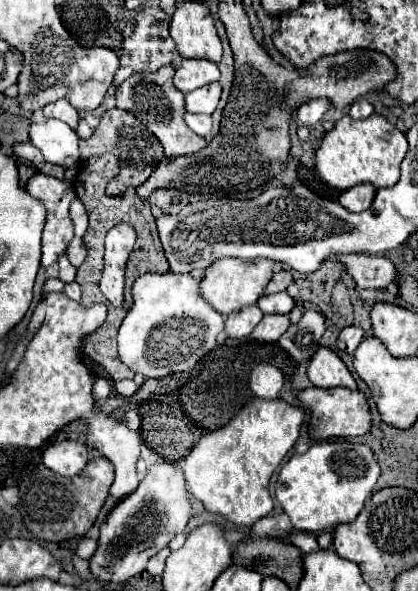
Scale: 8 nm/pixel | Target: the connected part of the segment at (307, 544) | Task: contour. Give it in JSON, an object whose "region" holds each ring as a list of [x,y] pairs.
{"region":[[[298,533],[298,535],[290,535],[290,541],[298,547],[298,549],[302,549],[304,553],[316,553],[316,551],[320,551],[320,547],[318,547],[318,541],[316,541],[316,537],[314,535],[308,535],[308,533]]]}

